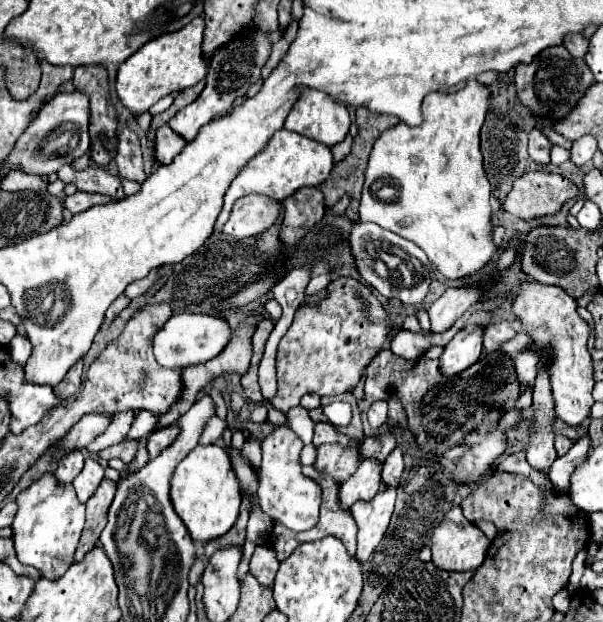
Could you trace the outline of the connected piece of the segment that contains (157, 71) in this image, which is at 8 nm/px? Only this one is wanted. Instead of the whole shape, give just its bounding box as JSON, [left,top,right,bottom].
[115,17,207,117]

